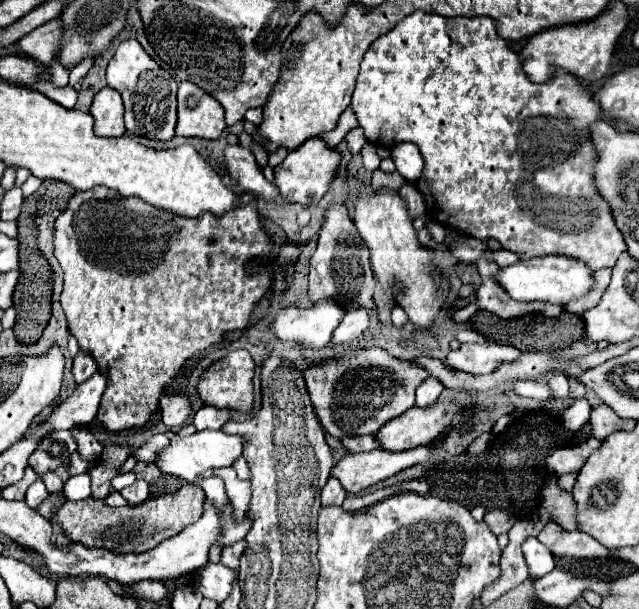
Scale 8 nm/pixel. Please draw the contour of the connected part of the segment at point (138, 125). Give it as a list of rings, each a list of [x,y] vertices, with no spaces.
[[[124,40],[106,70],[108,86],[118,90],[124,102],[124,126],[128,132],[150,140],[172,140],[176,130],[176,82],[162,70],[136,40]]]

